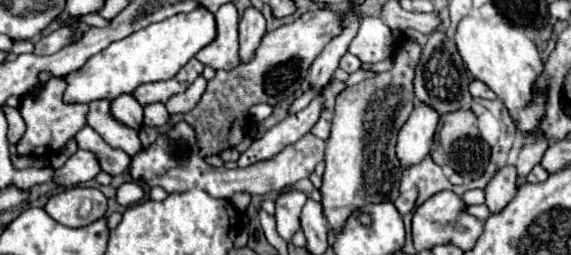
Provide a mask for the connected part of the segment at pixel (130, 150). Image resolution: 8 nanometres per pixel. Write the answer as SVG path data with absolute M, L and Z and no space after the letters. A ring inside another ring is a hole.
M107 99L89 103L87 125L91 125L103 137L103 141L107 141L107 145L111 145L113 149L125 151L129 157L141 151L141 141L137 137L137 131L121 125L111 117Z

